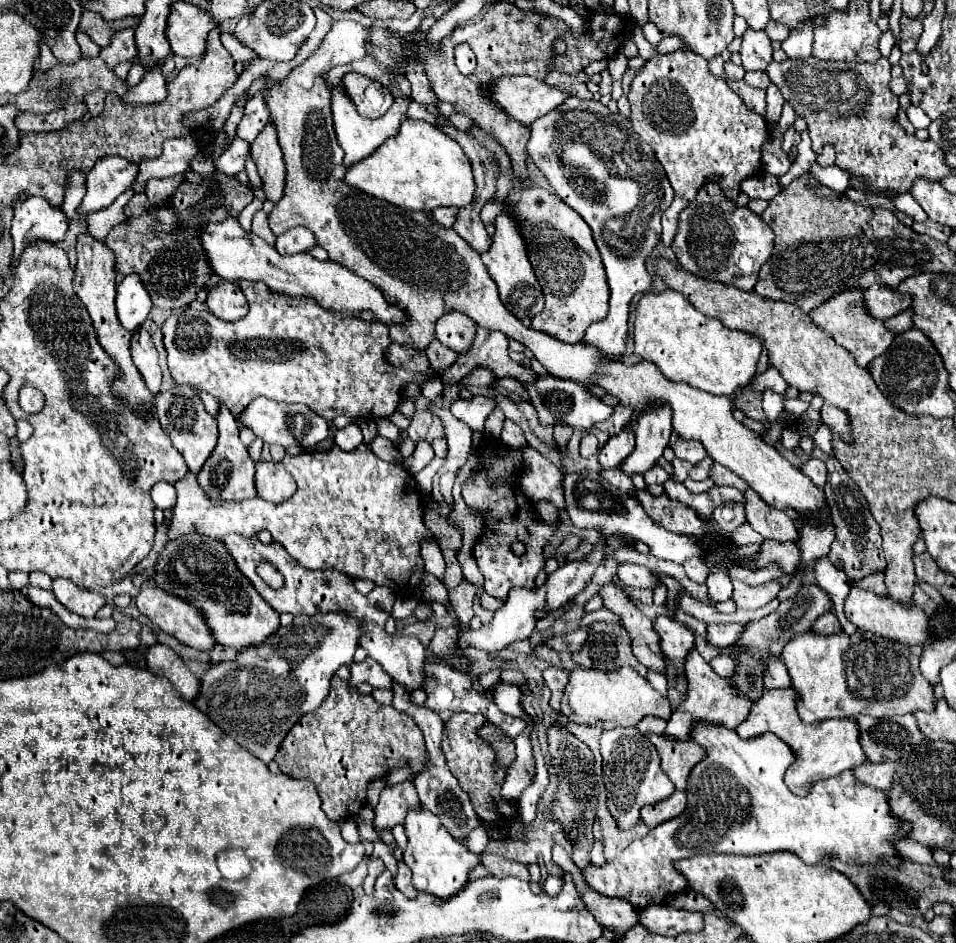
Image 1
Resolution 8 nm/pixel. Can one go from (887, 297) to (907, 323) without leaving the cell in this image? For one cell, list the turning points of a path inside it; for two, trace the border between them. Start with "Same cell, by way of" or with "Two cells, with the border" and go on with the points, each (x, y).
Two cells, with the border (884, 320), (887, 320), (889, 317), (894, 317), (897, 313), (902, 313), (907, 309), (912, 309)

